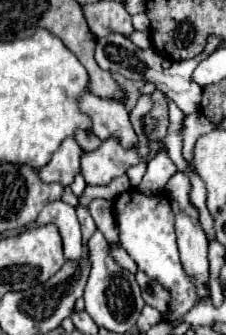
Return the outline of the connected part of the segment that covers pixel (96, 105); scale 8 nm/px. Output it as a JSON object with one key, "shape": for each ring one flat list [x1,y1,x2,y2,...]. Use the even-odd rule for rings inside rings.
{"shape":[[86,93,80,107,92,119,92,133,102,141,114,137,124,149,132,149,138,143,136,131,122,103,110,103,108,99,98,99,96,95]]}

